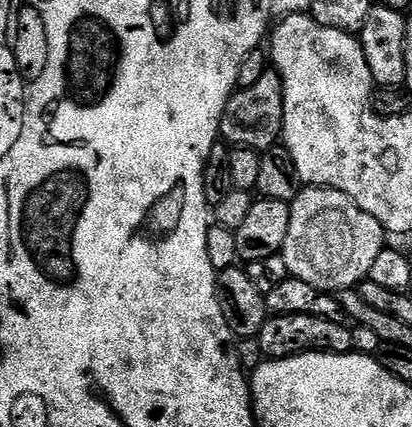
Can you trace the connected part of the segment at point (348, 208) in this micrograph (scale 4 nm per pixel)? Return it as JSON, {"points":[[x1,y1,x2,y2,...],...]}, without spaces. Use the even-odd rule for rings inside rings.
{"points":[[308,186,300,189,291,203,289,236,281,251,290,277,305,280,313,288,338,292,358,287,367,278,377,252,385,249,385,231,369,212,357,208,349,196,330,186]]}

